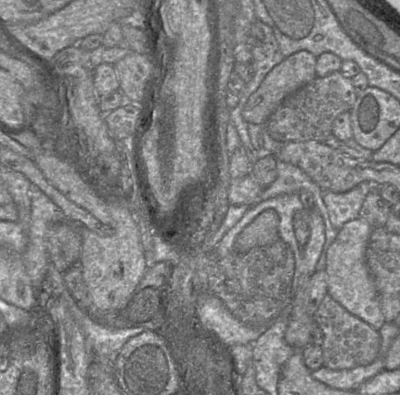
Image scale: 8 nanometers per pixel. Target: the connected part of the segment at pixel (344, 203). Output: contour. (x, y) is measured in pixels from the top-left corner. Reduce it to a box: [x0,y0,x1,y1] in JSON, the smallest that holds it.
[323,183,376,230]

